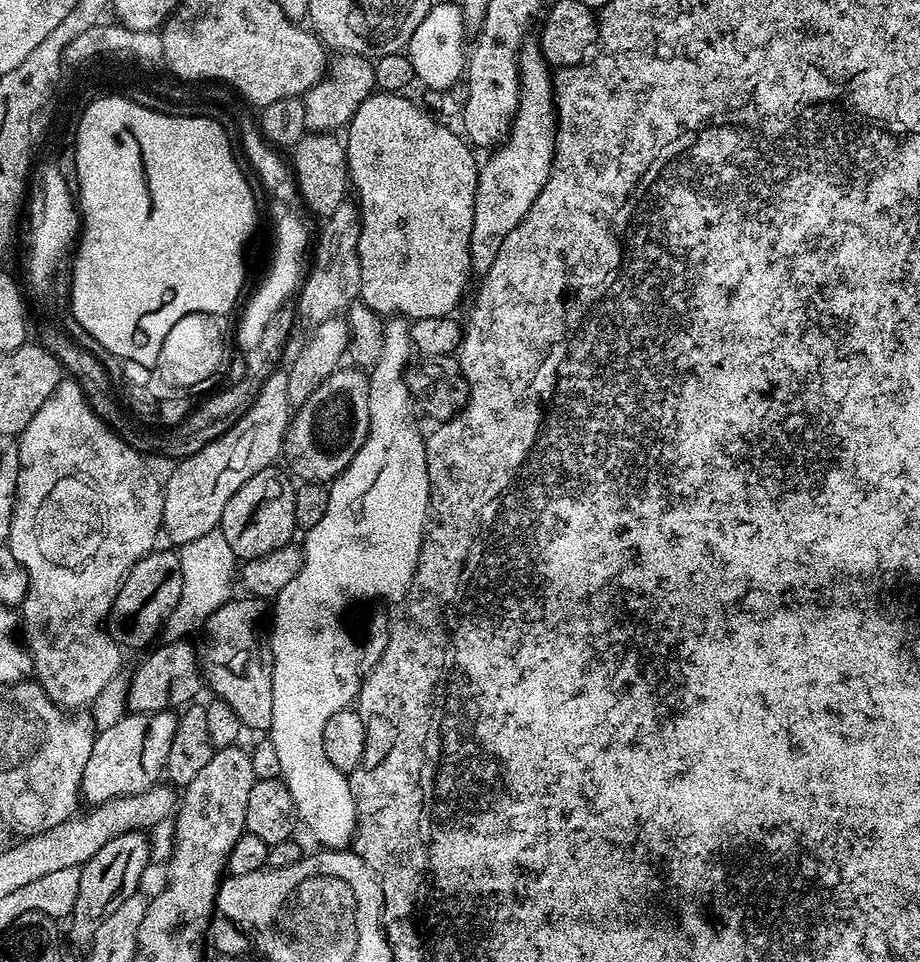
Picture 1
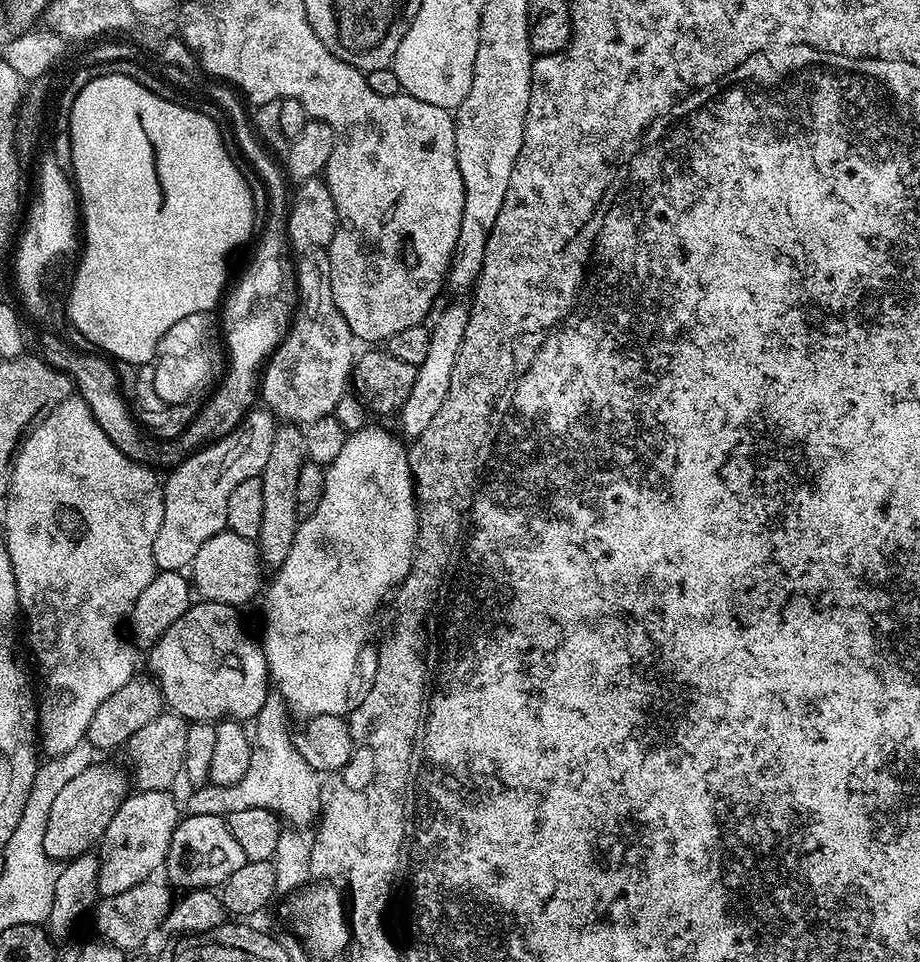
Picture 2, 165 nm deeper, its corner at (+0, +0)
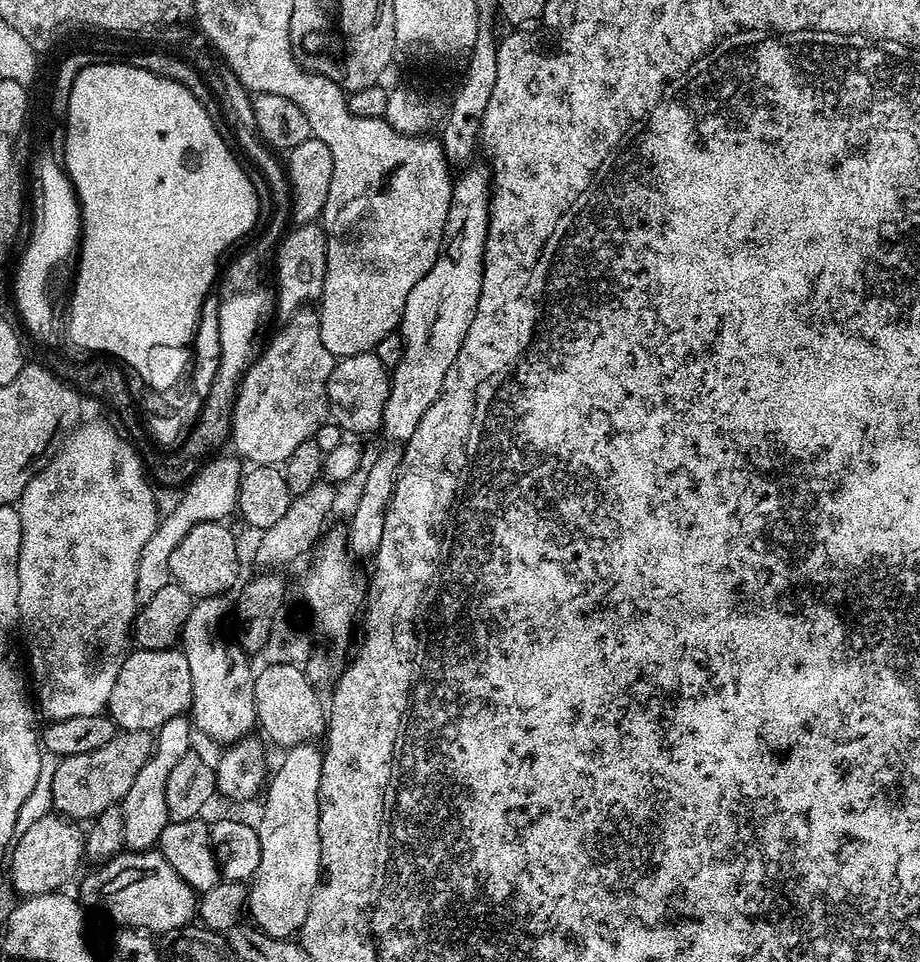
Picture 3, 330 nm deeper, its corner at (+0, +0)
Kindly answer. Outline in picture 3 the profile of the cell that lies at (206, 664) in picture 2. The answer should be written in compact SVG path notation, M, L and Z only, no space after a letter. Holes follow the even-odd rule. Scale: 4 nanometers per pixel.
M176 646L158 650L136 648L124 657L118 678L114 678L106 712L119 731L155 733L170 718L185 715L191 706L190 662L186 662L183 651Z

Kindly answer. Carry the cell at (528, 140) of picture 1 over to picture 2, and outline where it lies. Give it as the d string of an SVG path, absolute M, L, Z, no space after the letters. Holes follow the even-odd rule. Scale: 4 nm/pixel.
M448 304L440 312L440 317L436 320L436 325L430 328L430 346L426 353L426 362L422 362L416 368L417 378L410 394L406 397L405 404L398 411L400 418L401 437L409 441L417 440L434 422L434 414L442 410L442 402L446 402L446 390L450 390L450 374L454 374L454 362L458 358L458 350L462 346L462 338L466 334L466 322L468 321L469 305Z

